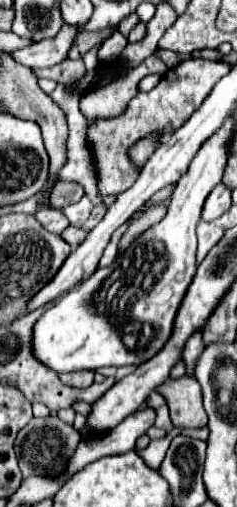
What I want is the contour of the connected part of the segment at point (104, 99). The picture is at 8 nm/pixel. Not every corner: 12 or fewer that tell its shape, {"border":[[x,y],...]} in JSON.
{"border":[[149,56],[125,76],[81,98],[87,120],[117,116],[147,74],[167,66]]}

